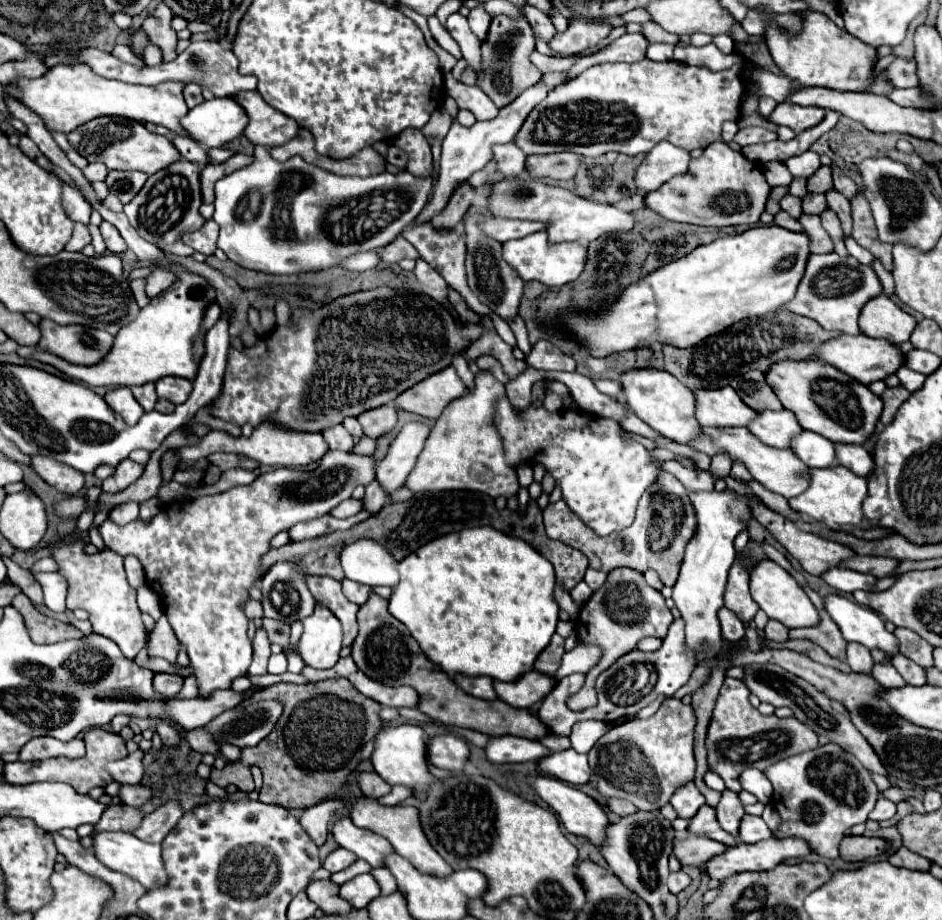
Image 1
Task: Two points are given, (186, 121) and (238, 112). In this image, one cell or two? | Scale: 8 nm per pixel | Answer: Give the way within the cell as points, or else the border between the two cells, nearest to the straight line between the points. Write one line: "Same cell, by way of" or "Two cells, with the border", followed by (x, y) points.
Same cell, by way of (212, 111)

